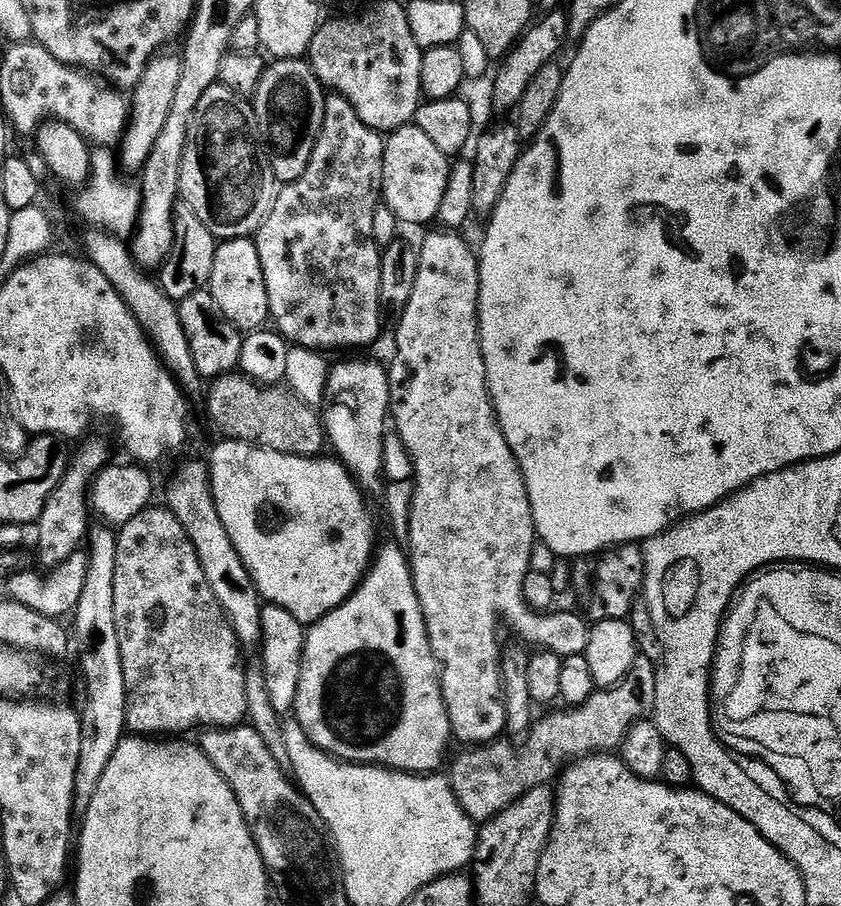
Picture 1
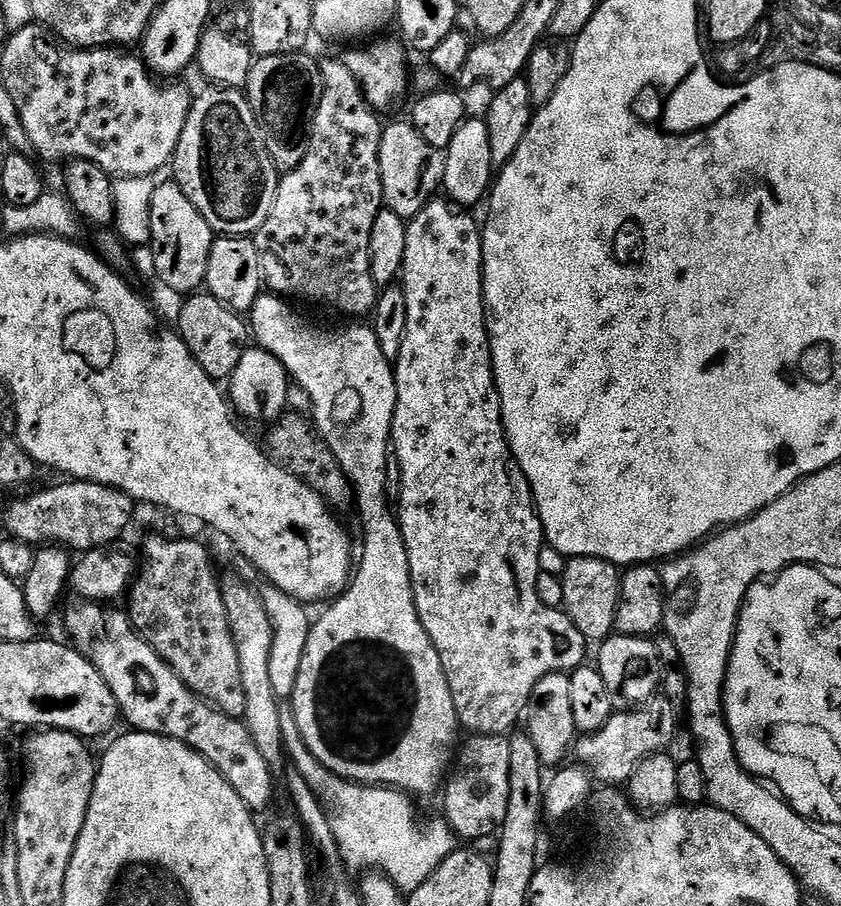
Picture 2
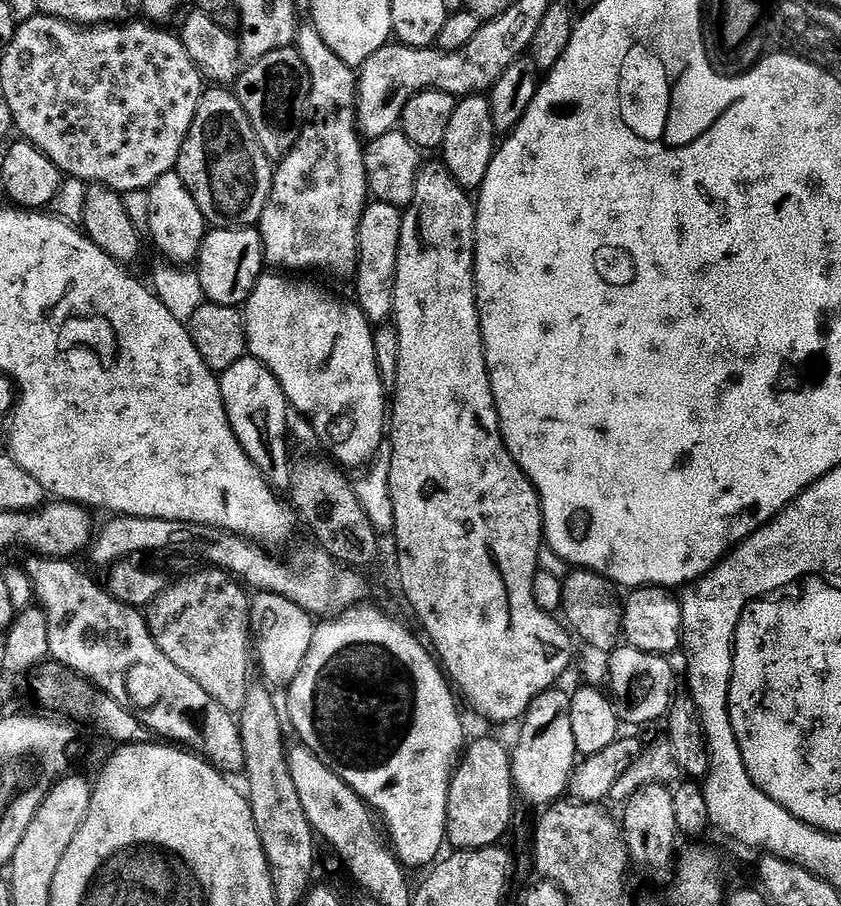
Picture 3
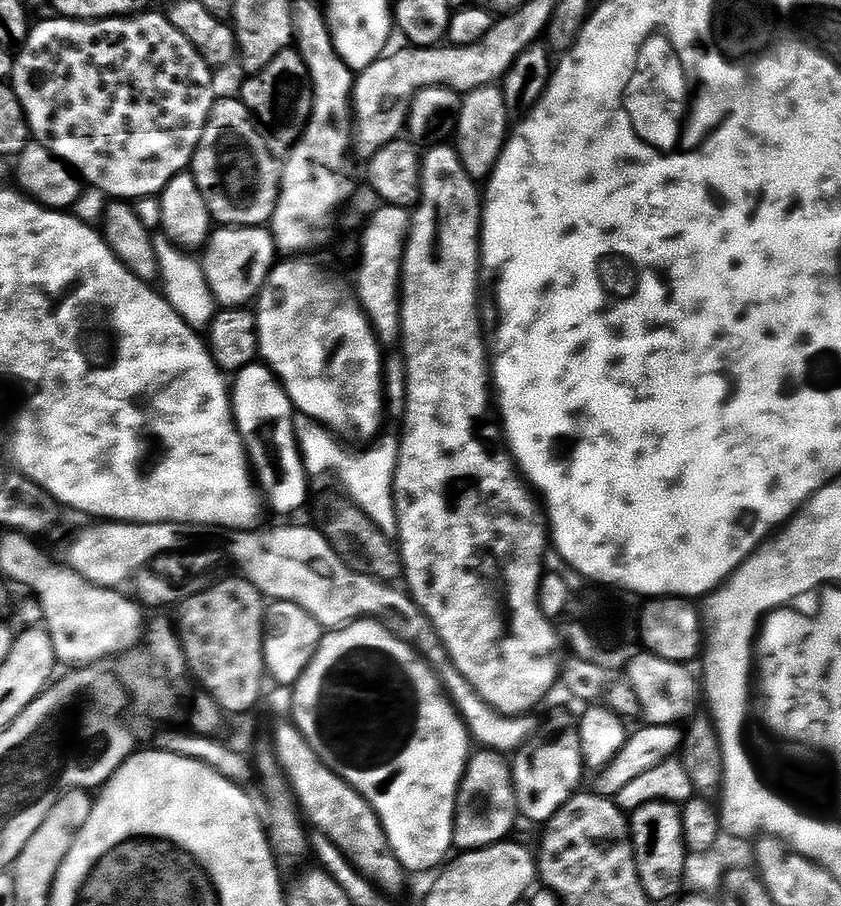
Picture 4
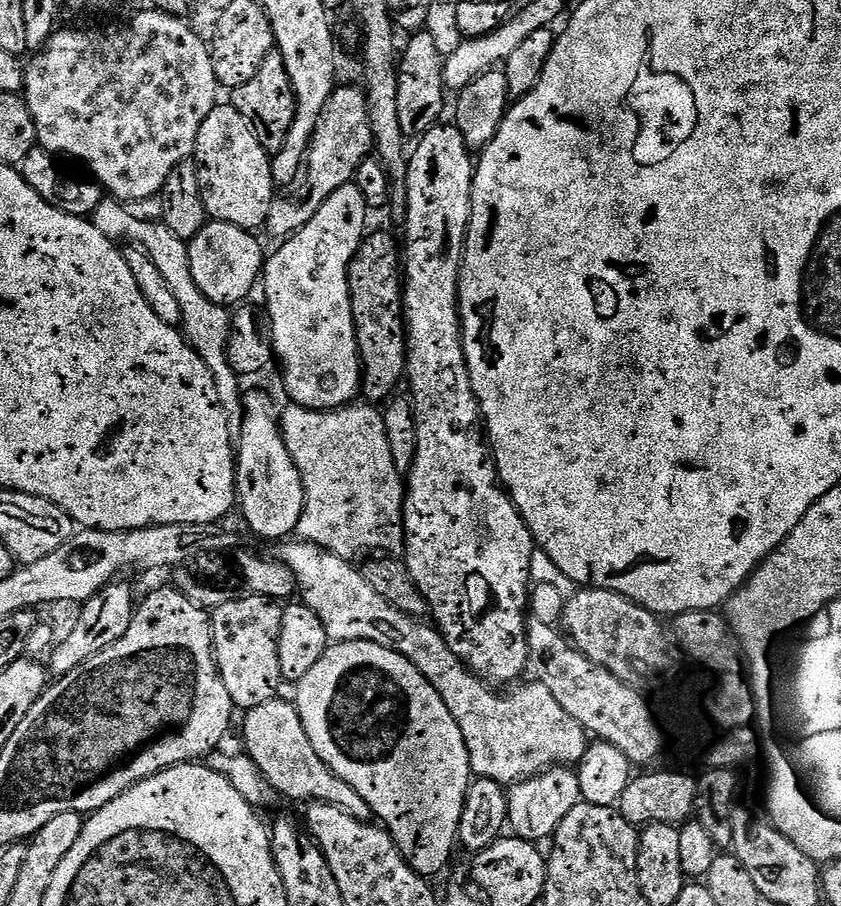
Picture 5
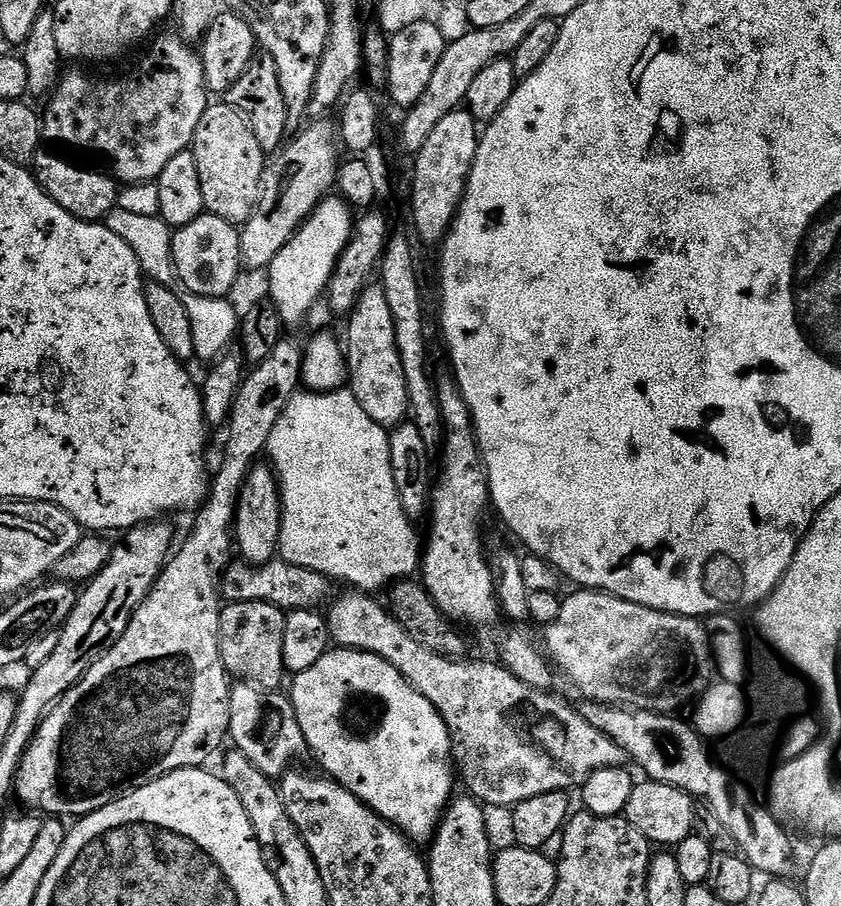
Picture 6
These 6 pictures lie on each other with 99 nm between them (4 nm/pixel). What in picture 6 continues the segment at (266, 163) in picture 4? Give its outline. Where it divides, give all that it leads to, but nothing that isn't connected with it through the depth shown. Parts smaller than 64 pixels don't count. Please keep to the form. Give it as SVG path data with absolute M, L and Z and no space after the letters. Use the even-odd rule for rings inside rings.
M227 102L209 103L206 114L202 114L202 122L198 122L190 151L198 162L198 178L202 181L205 209L231 224L247 224L260 201L266 154L258 146L258 138L254 138L252 127L244 115Z

